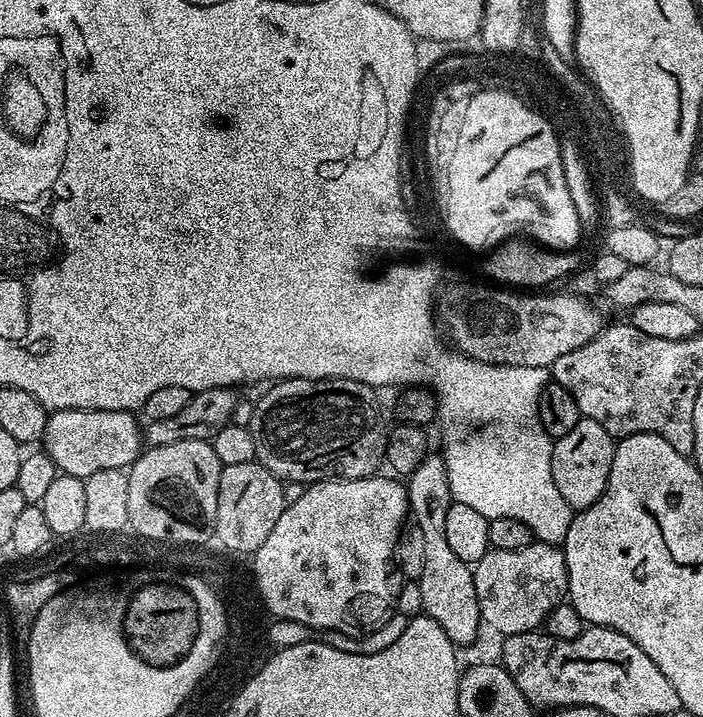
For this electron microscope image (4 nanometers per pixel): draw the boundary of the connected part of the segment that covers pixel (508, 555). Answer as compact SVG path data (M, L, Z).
M533 542L522 550L492 548L472 568L480 619L501 637L537 631L568 595L563 551L555 544Z

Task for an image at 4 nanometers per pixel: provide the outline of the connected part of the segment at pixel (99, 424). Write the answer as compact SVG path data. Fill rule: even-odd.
M97 408L52 412L46 422L43 451L66 476L83 478L98 474L98 470L127 470L142 451L142 424L134 417L132 412L107 412Z

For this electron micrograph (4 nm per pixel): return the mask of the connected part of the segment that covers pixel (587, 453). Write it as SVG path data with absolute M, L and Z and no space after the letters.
M583 418L578 426L574 426L574 430L570 430L570 434L555 437L552 446L554 486L558 486L558 494L566 498L573 510L588 508L600 500L610 478L610 466L614 462L616 446L617 441L606 429L598 426L598 422Z

